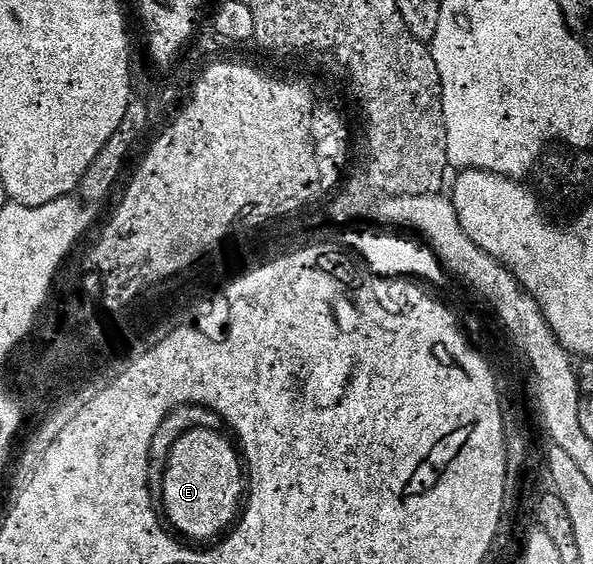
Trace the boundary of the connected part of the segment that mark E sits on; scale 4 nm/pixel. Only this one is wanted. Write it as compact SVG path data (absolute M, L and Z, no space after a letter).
M195 428L186 431L170 451L164 473L164 503L161 506L166 520L181 533L184 538L197 543L205 543L222 536L235 522L241 511L245 495L245 469L236 449L218 430Z

